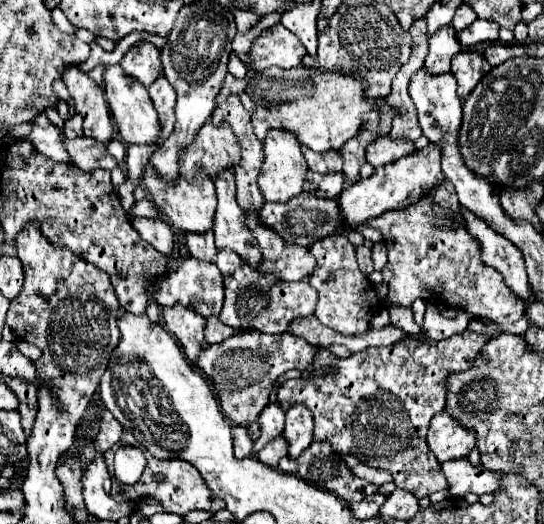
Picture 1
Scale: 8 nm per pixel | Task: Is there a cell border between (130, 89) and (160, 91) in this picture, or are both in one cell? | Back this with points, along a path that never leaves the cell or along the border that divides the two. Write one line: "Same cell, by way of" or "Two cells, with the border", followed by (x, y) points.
Two cells, with the border (147, 87), (154, 108), (158, 113), (159, 119), (161, 120), (162, 137), (160, 138), (159, 144)

